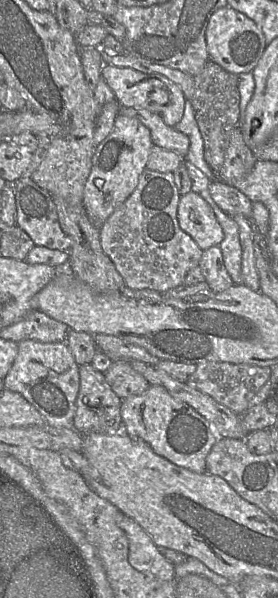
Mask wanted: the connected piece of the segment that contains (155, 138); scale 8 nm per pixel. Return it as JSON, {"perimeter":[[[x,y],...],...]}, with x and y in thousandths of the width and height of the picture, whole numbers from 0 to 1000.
{"perimeter":[[[435,181],[432,187],[489,191],[507,206],[536,216],[550,242],[626,253],[665,264],[683,241],[669,224],[597,209],[572,192],[536,184]]]}

